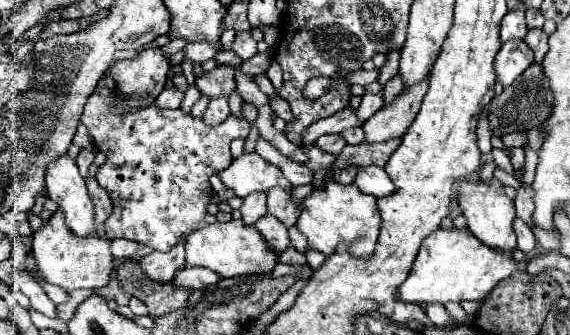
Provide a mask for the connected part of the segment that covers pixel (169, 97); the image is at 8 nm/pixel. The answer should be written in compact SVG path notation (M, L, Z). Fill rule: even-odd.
M166 86L156 98L156 106L158 108L180 108L182 98L184 98L184 92L180 92L176 86Z

